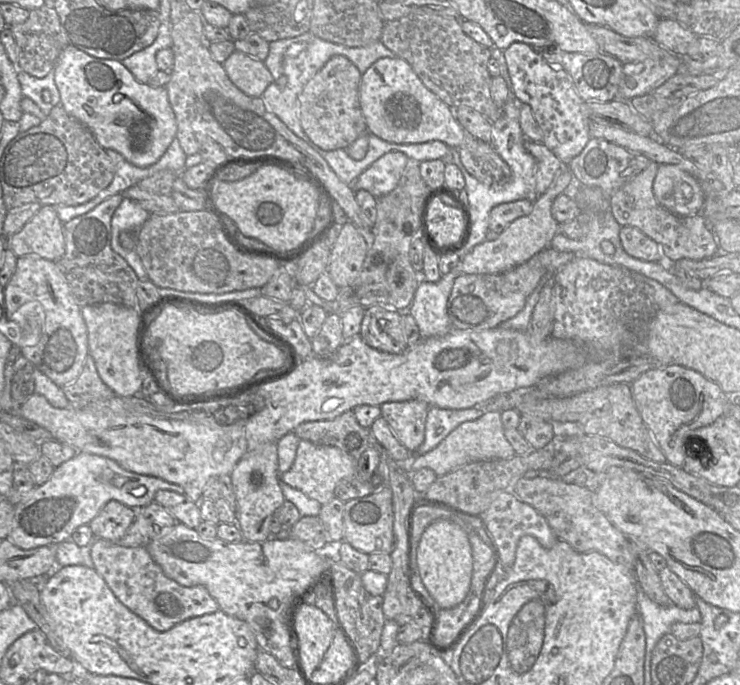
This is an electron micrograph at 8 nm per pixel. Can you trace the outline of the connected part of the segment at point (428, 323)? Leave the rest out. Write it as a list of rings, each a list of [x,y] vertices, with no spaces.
[[[458,264],[439,281],[419,284],[408,311],[418,325],[421,339],[442,336],[452,329],[446,304],[454,281],[461,274]]]

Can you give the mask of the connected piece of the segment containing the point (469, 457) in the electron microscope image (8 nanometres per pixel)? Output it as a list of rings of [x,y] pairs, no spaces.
[[[487,412],[473,421],[460,424],[434,449],[424,453],[413,455],[411,472],[421,468],[432,469],[437,477],[446,475],[468,463],[481,460],[509,459],[515,456],[515,452],[506,440],[504,428],[501,422],[501,412]]]

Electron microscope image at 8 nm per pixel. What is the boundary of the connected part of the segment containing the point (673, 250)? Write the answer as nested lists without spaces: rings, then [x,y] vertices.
[[[650,162],[638,175],[624,184],[610,198],[610,211],[617,223],[641,230],[661,248],[665,263],[675,263],[682,259],[703,260],[720,253],[715,235],[701,214],[678,216],[666,210],[656,200],[653,182],[659,164]]]

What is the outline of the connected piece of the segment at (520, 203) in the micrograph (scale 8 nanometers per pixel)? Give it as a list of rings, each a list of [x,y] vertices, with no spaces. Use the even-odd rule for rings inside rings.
[[[523,199],[495,206],[489,215],[486,240],[496,239],[514,220],[530,214],[533,203],[529,199]]]

